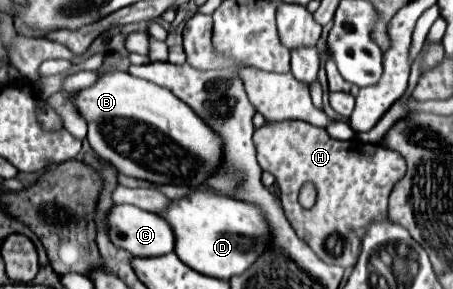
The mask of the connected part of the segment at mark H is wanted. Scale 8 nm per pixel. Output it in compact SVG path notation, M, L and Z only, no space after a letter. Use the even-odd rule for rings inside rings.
M305 121L265 123L263 127L255 129L253 141L257 147L259 165L263 171L269 171L279 185L279 199L283 203L285 217L289 219L297 237L305 241L321 261L339 267L353 267L361 253L361 239L365 237L369 223L375 219L387 219L387 199L393 185L401 179L401 175L405 175L405 159L401 159L397 151L389 151L381 145L361 143L357 137L349 141L333 139L325 129L309 125ZM305 183L313 183L317 189L317 201L311 209L303 209L297 201L299 189Z

